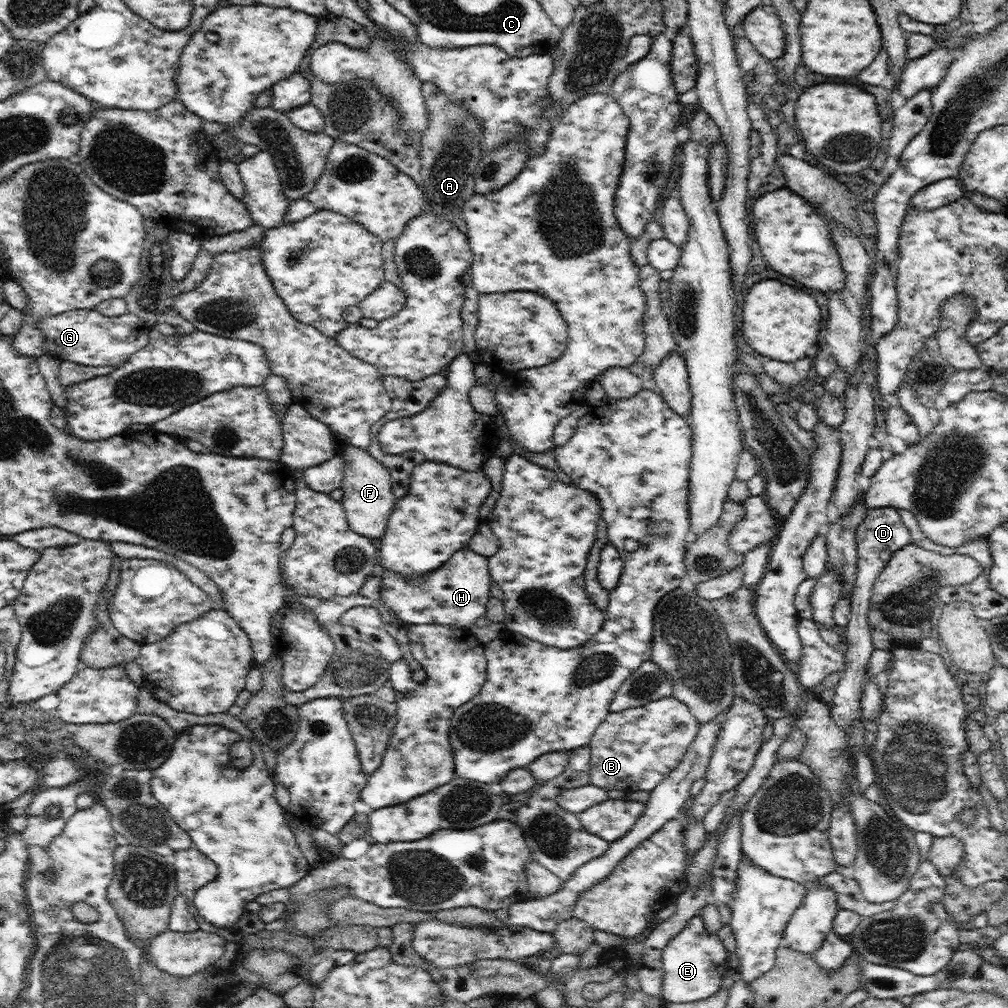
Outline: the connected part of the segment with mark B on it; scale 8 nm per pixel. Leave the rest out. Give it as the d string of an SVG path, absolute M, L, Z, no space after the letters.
M664 697L642 706L635 706L608 713L608 716L594 731L590 746L590 784L598 788L619 790L627 793L634 791L650 792L663 782L668 774L677 768L698 734L701 722L691 710L677 698Z

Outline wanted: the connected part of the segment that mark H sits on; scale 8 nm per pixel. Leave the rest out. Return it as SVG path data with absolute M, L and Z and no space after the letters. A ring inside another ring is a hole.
M469 548L455 552L440 568L419 577L399 577L398 573L384 569L380 598L398 618L410 625L456 625L471 629L480 616L485 616L490 584L489 557L476 554Z

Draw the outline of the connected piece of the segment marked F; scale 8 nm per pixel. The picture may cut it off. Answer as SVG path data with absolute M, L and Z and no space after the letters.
M346 441L338 445L336 454L343 458L345 466L341 484L344 498L340 501L343 504L350 528L355 533L370 539L382 538L386 532L390 513L397 501L392 492L390 472L381 462L370 456L367 450L359 449Z

